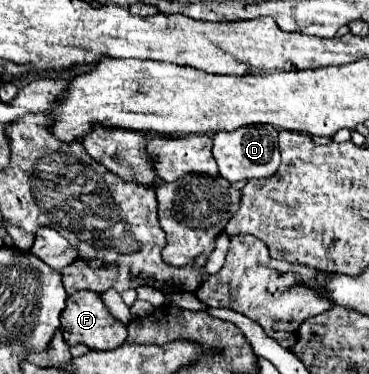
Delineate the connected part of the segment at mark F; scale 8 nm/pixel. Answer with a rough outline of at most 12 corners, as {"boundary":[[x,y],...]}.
{"boundary":[[94,291],[66,299],[62,335],[106,351],[120,347],[126,325]]}

